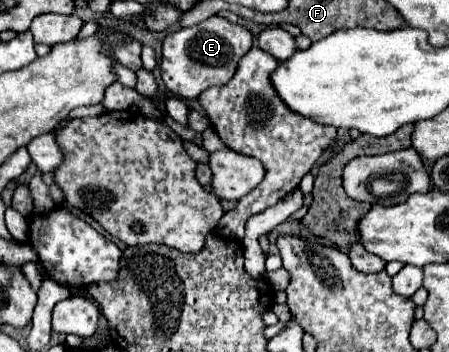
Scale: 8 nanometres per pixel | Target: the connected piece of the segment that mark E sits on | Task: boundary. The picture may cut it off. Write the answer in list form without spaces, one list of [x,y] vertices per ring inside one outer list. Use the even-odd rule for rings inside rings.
[[[211,16],[195,26],[181,28],[163,40],[161,74],[165,86],[181,100],[197,100],[211,86],[225,84],[233,78],[239,60],[253,46],[253,34],[221,16]]]

